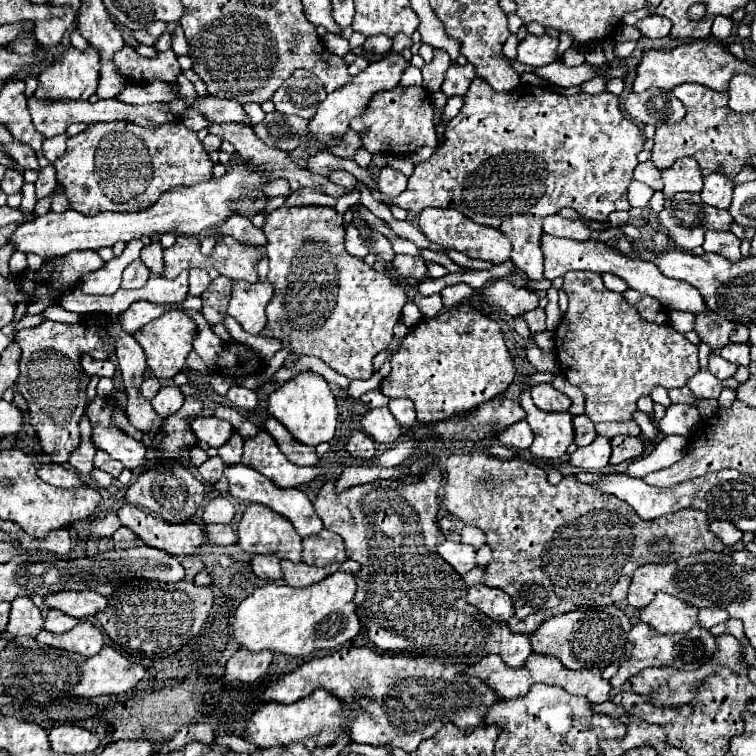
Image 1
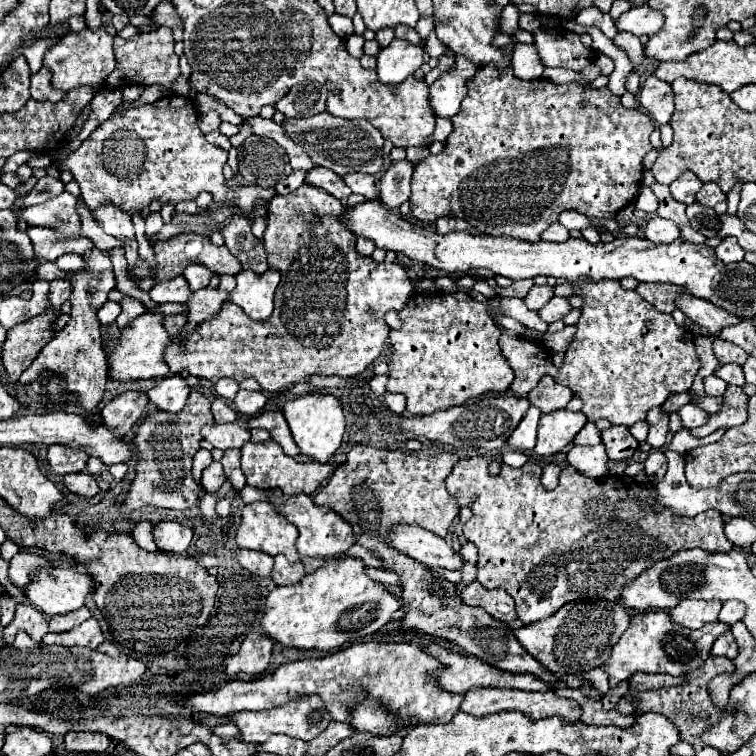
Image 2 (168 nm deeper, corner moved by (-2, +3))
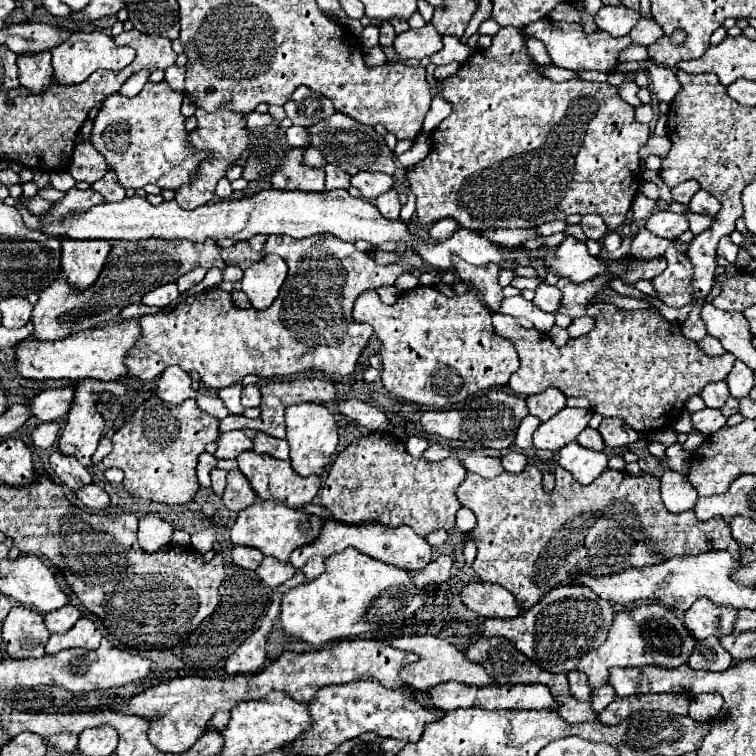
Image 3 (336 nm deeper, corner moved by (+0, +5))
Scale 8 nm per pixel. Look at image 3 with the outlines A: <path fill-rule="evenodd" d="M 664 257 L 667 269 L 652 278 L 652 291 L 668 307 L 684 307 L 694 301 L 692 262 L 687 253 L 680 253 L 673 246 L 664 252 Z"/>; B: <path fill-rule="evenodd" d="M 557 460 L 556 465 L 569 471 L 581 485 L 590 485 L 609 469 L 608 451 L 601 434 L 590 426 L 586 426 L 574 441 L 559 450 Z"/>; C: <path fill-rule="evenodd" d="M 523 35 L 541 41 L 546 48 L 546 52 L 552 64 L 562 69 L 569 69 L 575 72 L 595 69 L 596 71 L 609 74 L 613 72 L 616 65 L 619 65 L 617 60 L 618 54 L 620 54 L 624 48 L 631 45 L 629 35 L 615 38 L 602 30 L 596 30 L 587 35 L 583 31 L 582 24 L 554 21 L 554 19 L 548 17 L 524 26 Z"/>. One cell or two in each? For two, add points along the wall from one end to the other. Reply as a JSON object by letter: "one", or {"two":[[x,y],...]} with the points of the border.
{"A":"one","B":{"two":[[574,440],[594,450],[605,450]]},"C":"one"}

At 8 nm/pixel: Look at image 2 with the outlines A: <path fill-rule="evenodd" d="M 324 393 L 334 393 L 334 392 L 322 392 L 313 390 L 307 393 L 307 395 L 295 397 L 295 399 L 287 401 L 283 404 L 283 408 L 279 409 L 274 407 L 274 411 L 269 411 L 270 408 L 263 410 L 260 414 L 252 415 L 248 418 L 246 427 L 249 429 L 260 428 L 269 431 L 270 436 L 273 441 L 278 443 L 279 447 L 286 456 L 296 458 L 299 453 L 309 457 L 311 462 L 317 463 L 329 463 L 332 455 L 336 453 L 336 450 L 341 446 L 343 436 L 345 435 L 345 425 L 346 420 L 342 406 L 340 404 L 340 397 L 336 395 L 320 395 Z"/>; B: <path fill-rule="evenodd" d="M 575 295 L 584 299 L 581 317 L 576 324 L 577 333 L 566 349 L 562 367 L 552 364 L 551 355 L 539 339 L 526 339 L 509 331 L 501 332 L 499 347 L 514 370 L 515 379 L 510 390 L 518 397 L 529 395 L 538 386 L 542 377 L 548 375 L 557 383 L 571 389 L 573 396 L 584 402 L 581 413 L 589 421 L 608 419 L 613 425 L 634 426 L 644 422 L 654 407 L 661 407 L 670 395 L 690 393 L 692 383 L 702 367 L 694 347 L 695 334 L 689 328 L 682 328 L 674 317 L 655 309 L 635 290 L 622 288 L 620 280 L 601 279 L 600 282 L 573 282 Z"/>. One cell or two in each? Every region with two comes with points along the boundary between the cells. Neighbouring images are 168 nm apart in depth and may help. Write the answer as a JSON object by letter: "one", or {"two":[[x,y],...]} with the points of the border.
{"A":{"two":[[281,409],[284,421],[300,452]]},"B":"one"}

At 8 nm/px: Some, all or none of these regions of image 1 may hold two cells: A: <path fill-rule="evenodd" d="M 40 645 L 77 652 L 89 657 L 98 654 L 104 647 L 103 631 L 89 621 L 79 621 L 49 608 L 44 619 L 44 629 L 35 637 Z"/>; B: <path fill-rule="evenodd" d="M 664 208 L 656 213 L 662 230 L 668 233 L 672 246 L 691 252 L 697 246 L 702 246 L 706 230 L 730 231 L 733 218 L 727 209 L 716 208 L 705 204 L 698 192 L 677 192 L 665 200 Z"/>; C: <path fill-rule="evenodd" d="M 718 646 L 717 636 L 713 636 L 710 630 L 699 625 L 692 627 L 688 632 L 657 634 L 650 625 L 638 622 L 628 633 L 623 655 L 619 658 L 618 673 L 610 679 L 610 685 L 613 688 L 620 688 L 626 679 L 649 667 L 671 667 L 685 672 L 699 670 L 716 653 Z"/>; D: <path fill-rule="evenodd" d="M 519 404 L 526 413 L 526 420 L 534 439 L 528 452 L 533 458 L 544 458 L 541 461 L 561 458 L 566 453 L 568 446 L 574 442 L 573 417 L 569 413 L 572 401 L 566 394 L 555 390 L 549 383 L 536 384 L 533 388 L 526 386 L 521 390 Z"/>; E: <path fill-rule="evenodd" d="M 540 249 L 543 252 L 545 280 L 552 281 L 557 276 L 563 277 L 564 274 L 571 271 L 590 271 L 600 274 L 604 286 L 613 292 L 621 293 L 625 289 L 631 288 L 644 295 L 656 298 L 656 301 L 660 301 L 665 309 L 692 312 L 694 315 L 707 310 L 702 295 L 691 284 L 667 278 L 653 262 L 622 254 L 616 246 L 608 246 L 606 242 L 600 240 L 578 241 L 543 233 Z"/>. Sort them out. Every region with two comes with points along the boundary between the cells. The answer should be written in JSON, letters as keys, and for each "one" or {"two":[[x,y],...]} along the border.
{"A":{"two":[[79,623],[61,633],[44,629]]},"B":"one","C":"one","D":{"two":[[531,388],[531,399],[540,409],[568,412]]},"E":{"two":[[600,274],[603,272],[613,273],[628,287]]}}

